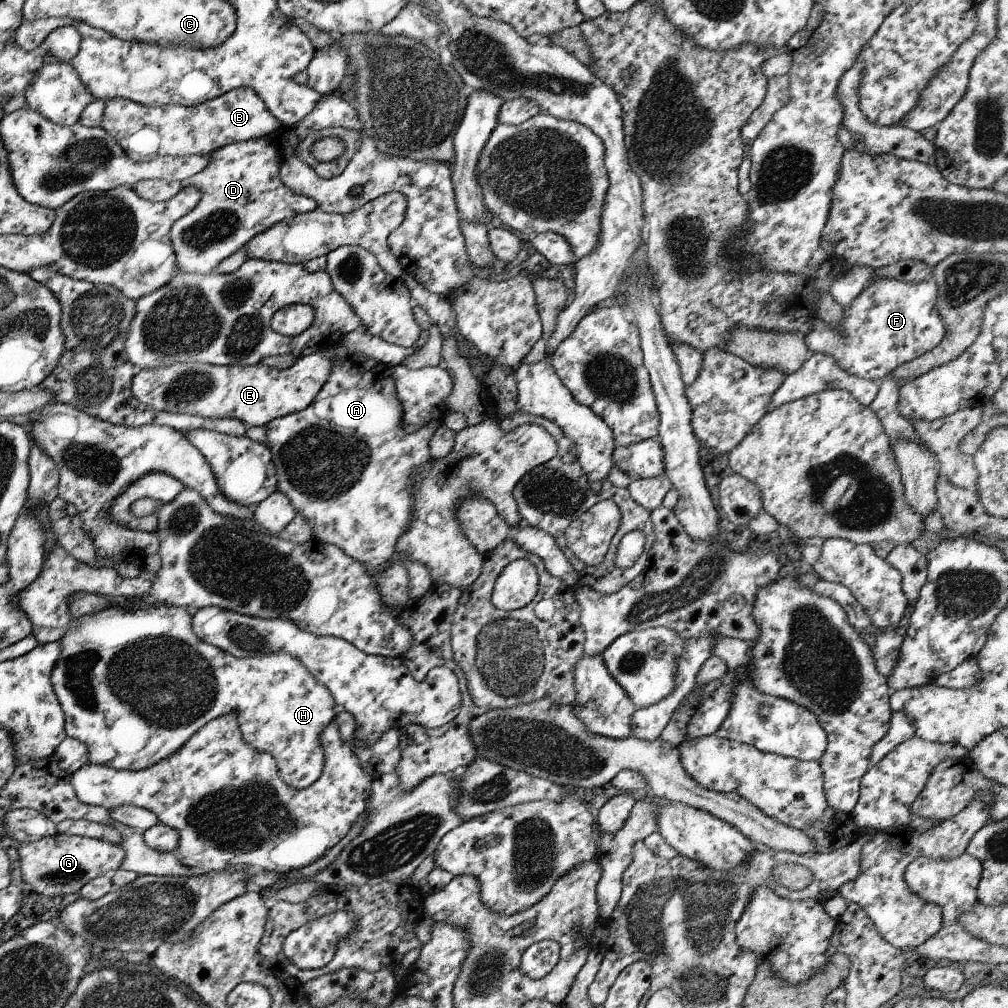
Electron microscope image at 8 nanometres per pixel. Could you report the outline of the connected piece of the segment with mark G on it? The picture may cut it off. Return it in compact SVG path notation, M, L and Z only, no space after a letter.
M57 832L33 842L19 843L16 852L20 878L27 885L27 890L43 896L77 893L92 878L114 873L125 856L119 844Z

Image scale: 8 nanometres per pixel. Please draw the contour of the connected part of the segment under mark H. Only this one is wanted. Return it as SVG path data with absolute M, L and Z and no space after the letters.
M167 605L146 607L143 610L141 608L122 610L118 606L111 606L108 609L88 615L87 617L82 617L81 619L67 617L68 629L59 640L61 645L60 657L50 674L54 693L59 701L60 709L64 714L64 731L66 736L76 738L85 743L88 750L89 763L107 765L117 770L138 771L139 769L154 765L162 758L172 755L206 722L217 717L222 717L223 715L233 714L236 718L237 728L240 730L242 741L252 749L267 753L277 752L277 758L279 760L281 760L281 756L279 756L281 750L307 752L307 758L301 760L303 762L301 768L307 768L307 772L301 772L301 789L312 785L319 778L324 767L324 752L322 751L322 746L318 743L320 733L334 718L338 710L329 690L320 682L317 682L314 675L309 674L309 671L301 664L298 658L285 651L261 656L236 657L226 653L224 650L218 649L216 646L199 640L193 634L190 618L191 616L185 608L170 607Z

